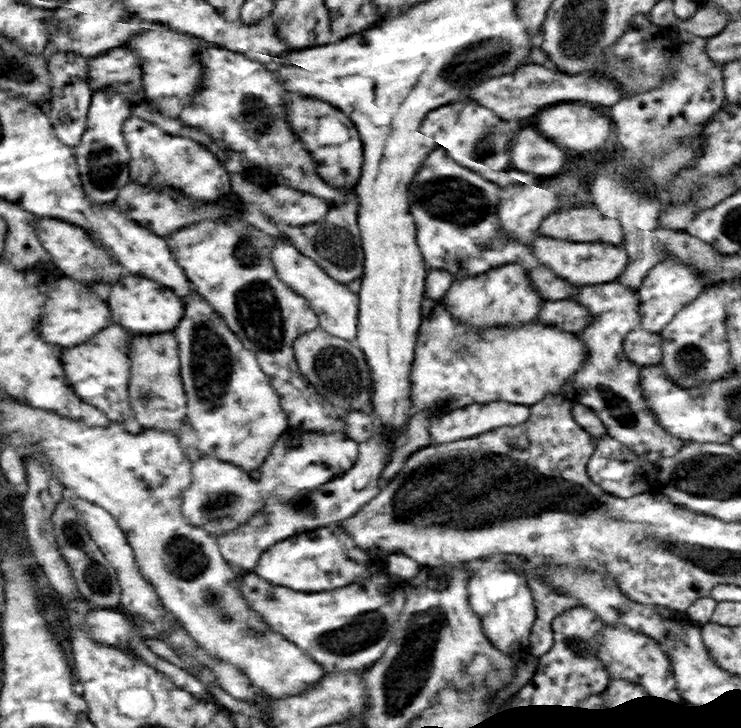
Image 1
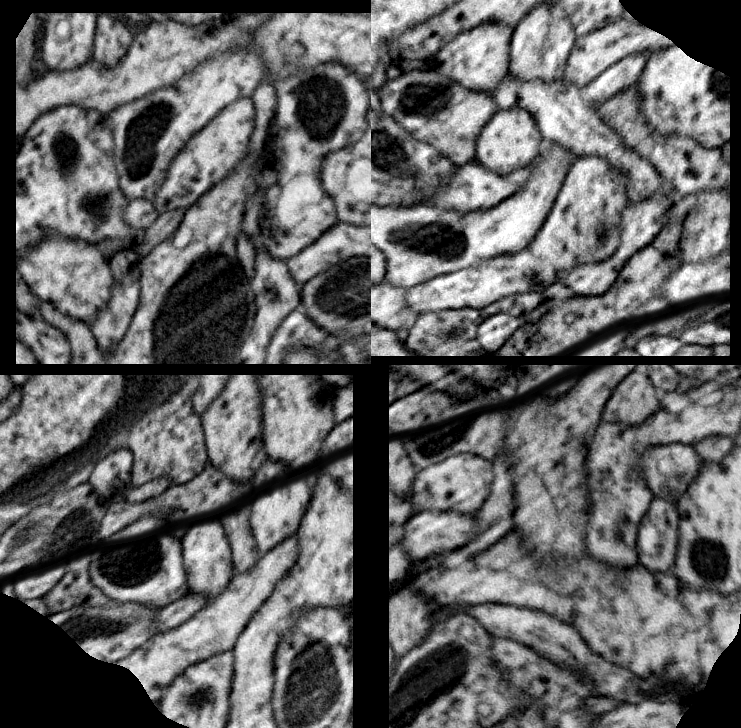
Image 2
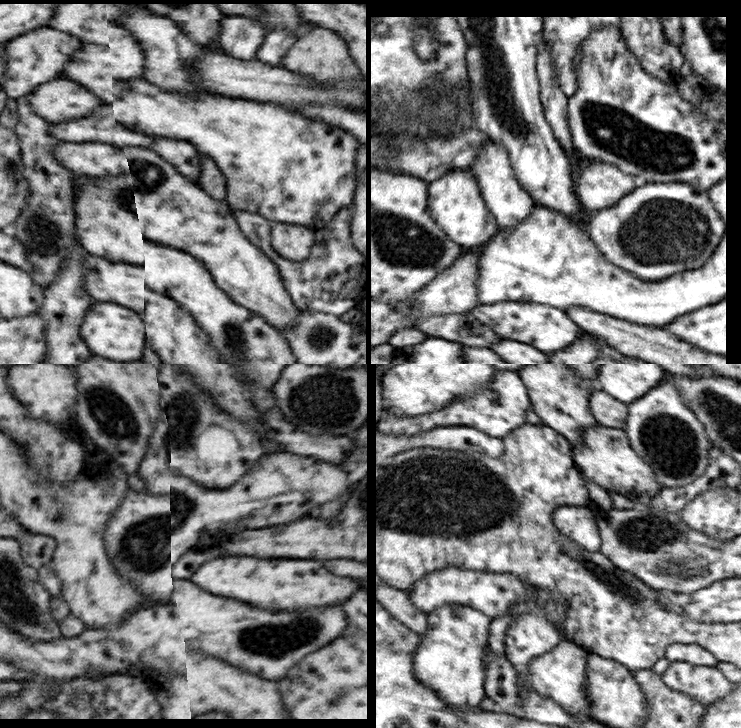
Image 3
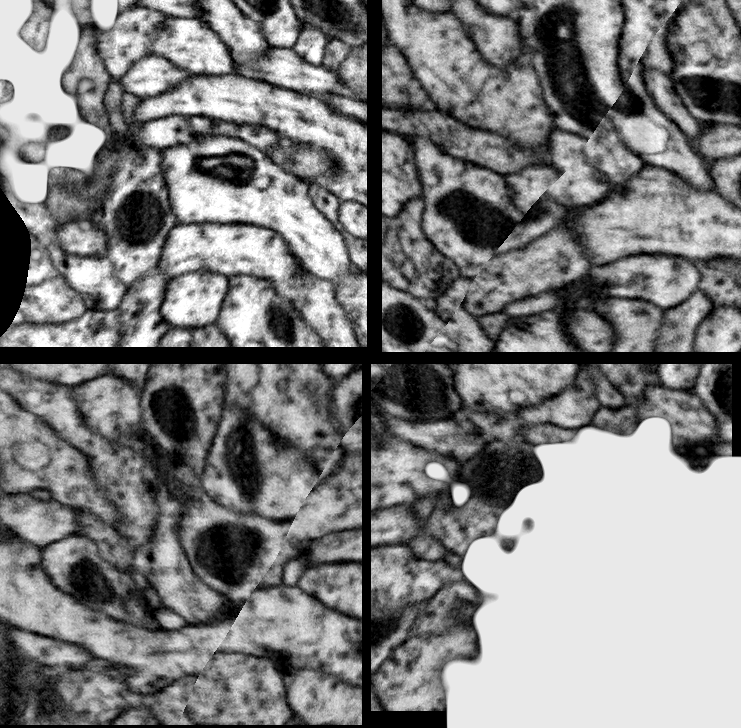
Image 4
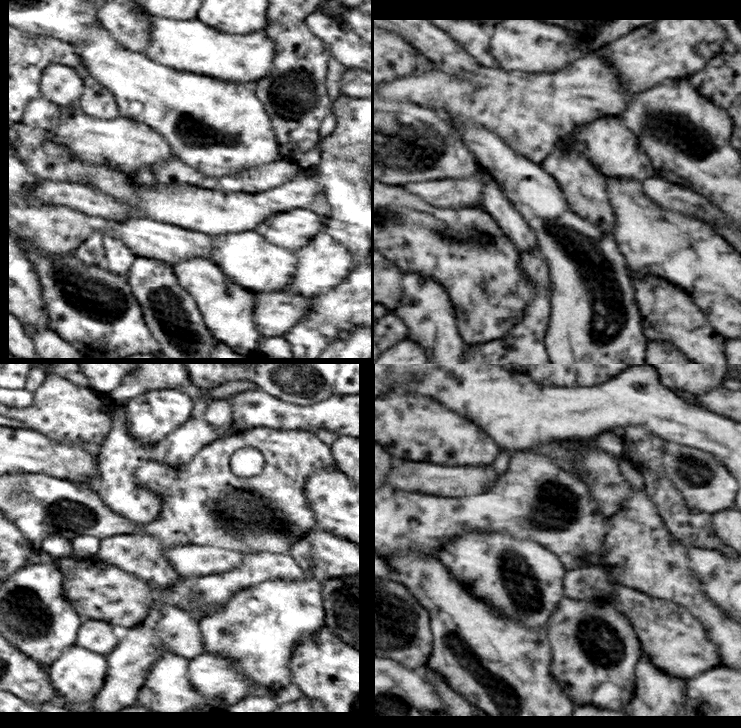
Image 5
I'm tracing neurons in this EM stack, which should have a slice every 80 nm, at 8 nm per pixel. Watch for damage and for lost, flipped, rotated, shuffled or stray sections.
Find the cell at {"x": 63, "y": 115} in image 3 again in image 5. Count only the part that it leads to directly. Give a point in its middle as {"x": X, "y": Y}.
{"x": 289, "y": 228}

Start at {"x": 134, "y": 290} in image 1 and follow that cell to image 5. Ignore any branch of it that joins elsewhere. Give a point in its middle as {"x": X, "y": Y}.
{"x": 229, "y": 8}

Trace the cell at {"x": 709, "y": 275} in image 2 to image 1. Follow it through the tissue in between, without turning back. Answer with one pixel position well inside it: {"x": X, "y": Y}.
{"x": 172, "y": 76}

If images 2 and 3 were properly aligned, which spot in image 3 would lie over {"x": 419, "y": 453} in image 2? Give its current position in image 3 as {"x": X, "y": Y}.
{"x": 451, "y": 254}

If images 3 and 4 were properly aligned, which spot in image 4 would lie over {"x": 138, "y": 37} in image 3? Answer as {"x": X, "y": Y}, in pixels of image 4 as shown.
{"x": 234, "y": 38}

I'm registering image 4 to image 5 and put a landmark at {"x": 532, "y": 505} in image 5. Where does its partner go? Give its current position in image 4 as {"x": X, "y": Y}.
{"x": 243, "y": 557}

